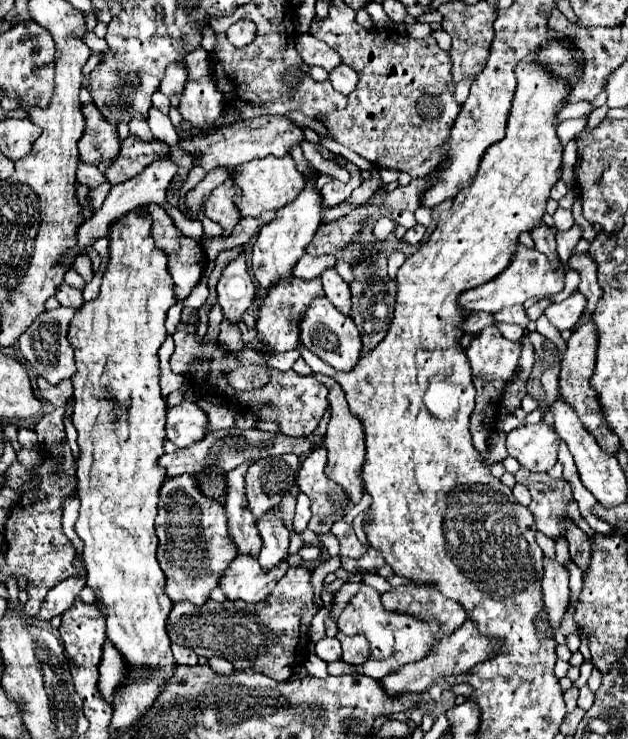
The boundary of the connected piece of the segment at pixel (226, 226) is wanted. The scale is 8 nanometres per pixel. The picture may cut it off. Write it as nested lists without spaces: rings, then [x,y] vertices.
[[[226,181],[226,183],[218,185],[216,189],[212,189],[210,197],[204,203],[206,217],[210,217],[212,221],[222,225],[224,237],[229,236],[234,225],[240,221],[238,207],[234,205],[236,195],[240,195],[240,189],[236,189],[236,185],[232,185],[232,181]]]

